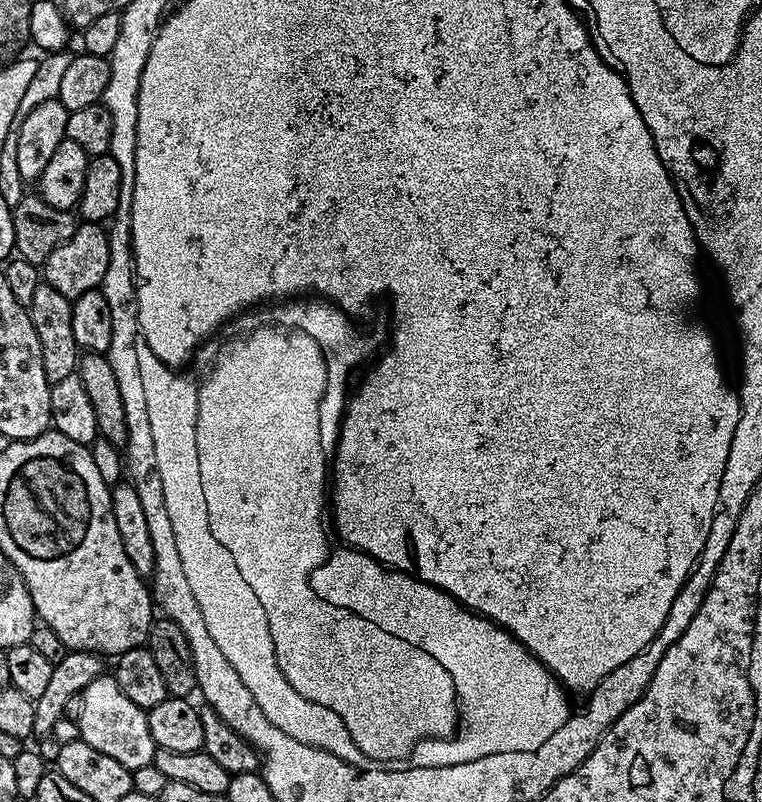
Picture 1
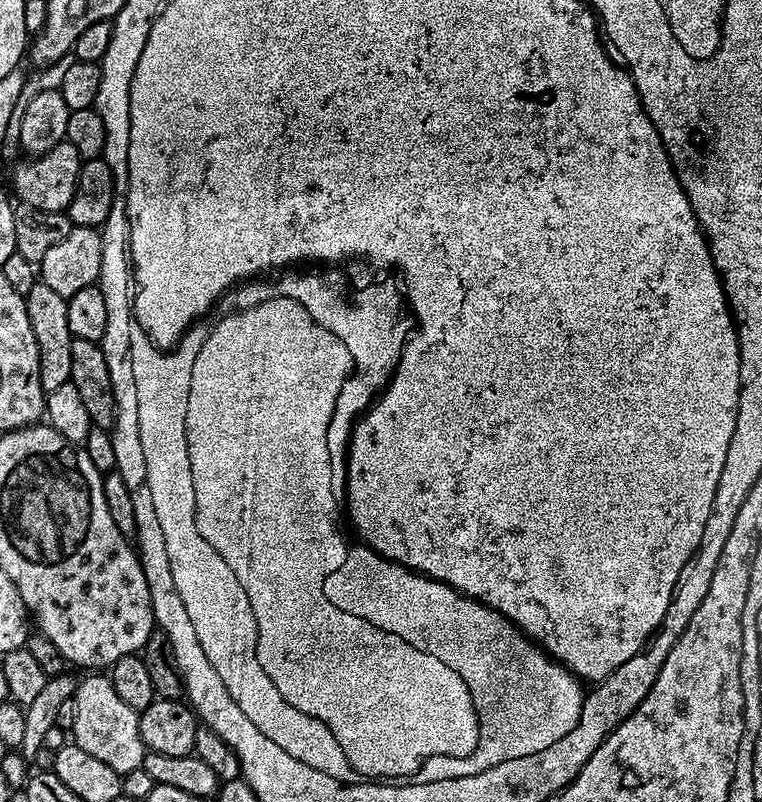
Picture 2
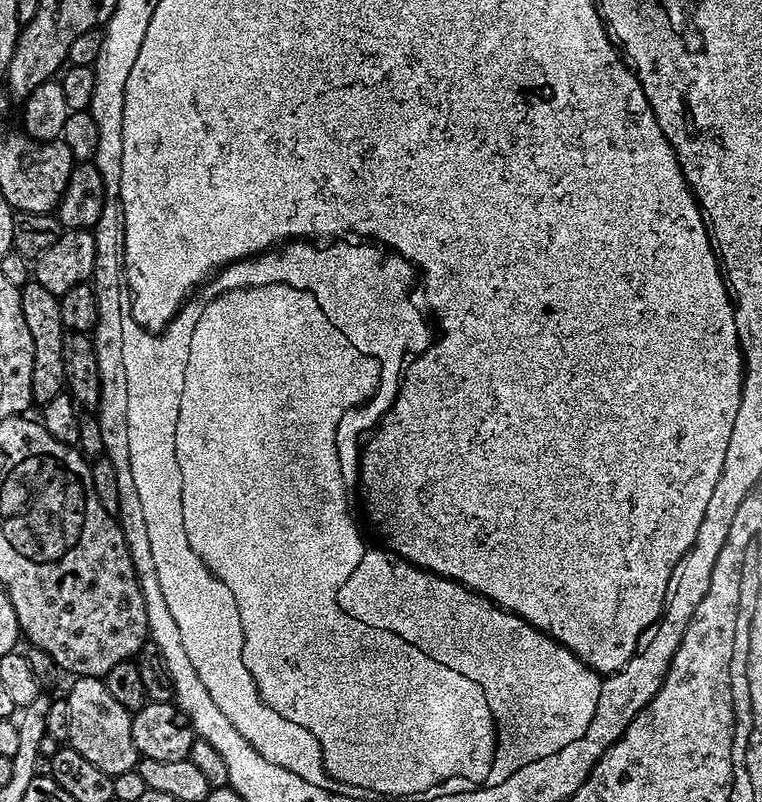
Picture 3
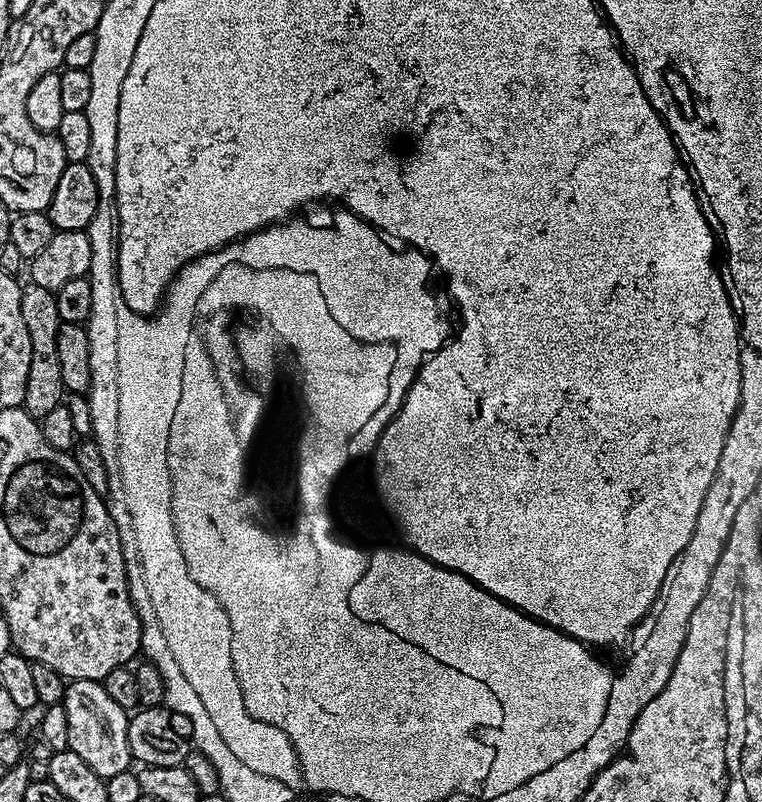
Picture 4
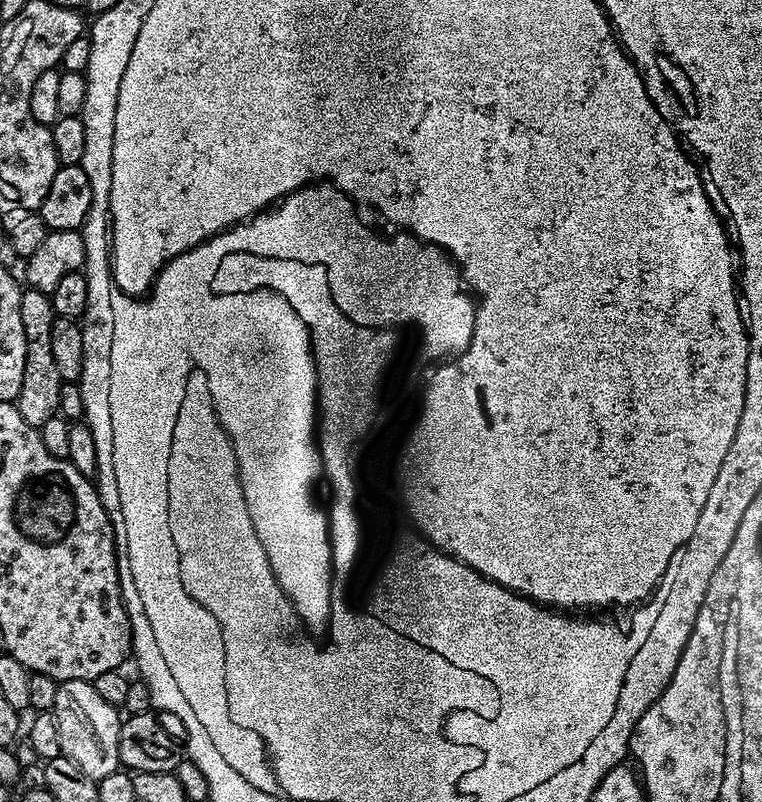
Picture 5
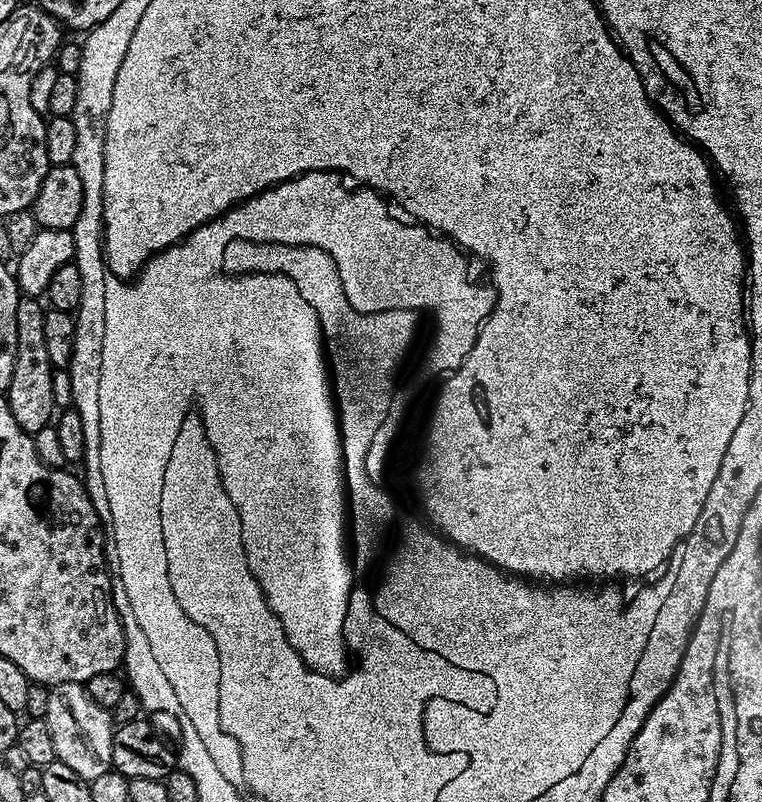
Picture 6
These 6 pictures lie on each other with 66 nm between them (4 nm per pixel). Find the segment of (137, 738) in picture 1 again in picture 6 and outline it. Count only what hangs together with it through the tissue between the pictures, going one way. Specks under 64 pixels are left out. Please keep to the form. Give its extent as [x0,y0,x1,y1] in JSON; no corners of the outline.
[44,682,114,781]

